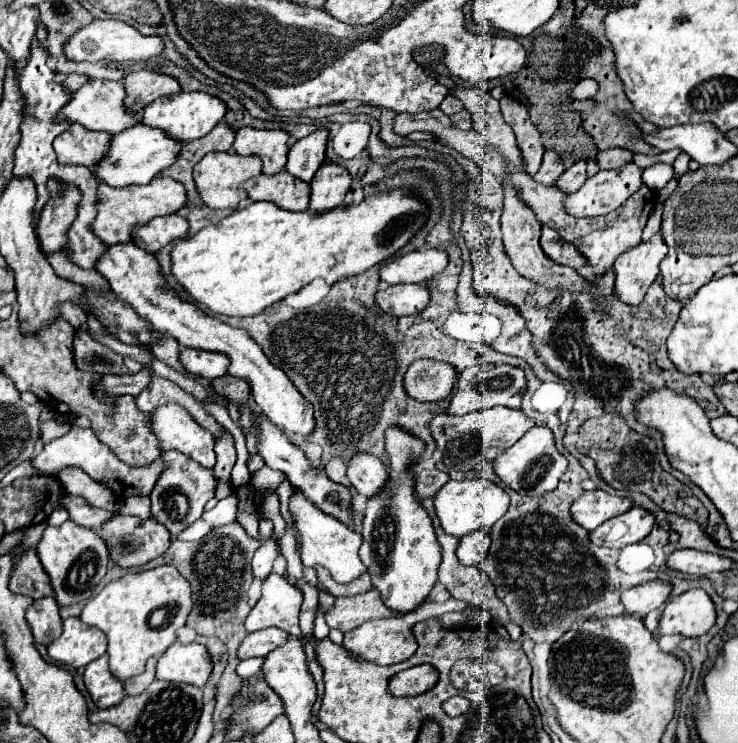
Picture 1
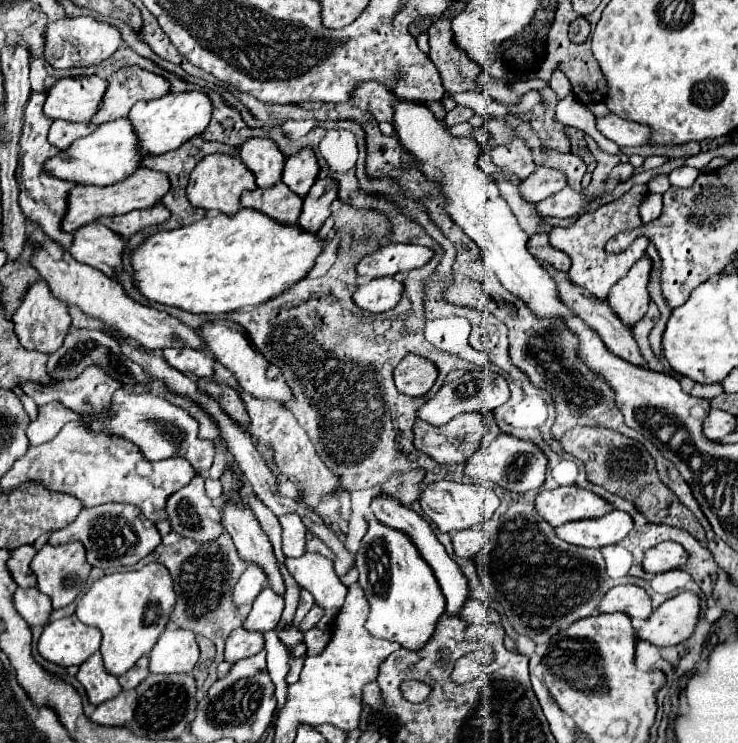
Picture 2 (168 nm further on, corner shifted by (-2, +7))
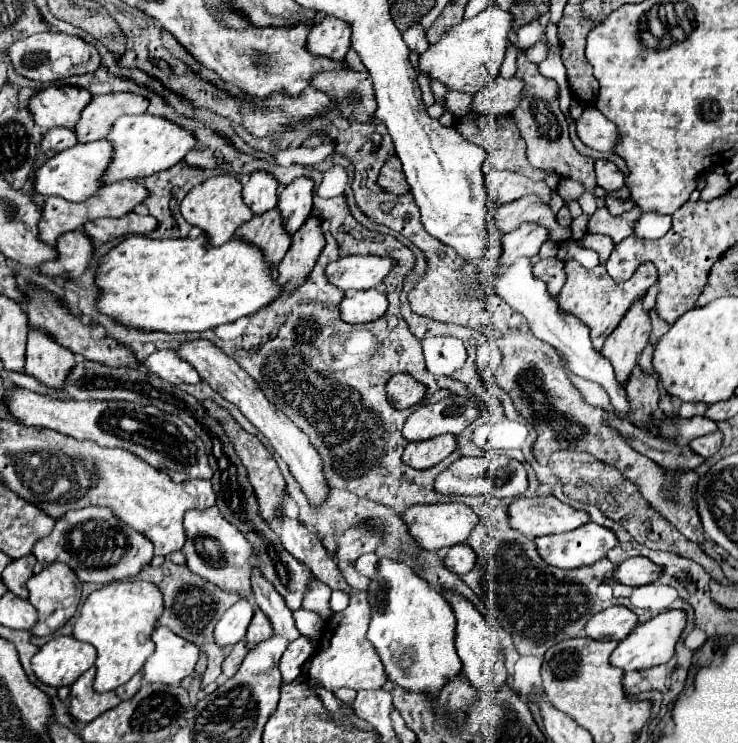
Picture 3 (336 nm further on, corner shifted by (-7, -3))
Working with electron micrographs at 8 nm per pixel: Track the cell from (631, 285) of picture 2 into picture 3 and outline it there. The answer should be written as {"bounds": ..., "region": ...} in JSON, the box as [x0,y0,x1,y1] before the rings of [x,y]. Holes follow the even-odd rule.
{"bounds":[602,302,650,386],"region":[[[636,302],[632,310],[624,316],[624,322],[608,336],[608,342],[604,344],[602,356],[610,360],[616,372],[616,380],[620,386],[626,386],[630,372],[638,364],[638,356],[648,344],[650,336],[650,318],[648,312],[644,312],[642,302]]]}

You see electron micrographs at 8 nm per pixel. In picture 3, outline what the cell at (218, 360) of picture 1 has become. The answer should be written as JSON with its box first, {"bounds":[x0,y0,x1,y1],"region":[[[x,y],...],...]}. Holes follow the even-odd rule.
{"bounds":[142,350,200,384],"region":[[[156,350],[142,362],[142,366],[146,368],[148,374],[156,374],[172,384],[200,382],[200,376],[196,374],[194,366],[182,360],[174,350]]]}

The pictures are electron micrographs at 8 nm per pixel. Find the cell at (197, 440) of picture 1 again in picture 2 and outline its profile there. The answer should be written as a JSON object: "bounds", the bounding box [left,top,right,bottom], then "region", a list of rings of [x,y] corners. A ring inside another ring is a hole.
{"bounds":[83,390,215,472],"region":[[[125,390],[115,392],[109,408],[115,412],[109,422],[93,422],[89,416],[83,416],[83,424],[87,424],[87,428],[91,428],[93,432],[105,432],[135,442],[149,460],[183,456],[197,472],[211,468],[215,444],[211,440],[199,438],[199,422],[187,410],[175,408],[175,404],[155,394],[125,394]]]}

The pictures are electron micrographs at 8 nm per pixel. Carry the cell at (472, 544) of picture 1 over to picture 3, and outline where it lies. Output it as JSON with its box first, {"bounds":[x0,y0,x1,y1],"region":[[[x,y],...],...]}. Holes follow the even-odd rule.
{"bounds":[442,544,476,576],"region":[[[458,544],[458,546],[452,546],[446,552],[442,552],[444,566],[458,576],[470,572],[474,568],[474,560],[476,560],[476,554],[472,554],[472,550],[468,550],[468,544]]]}

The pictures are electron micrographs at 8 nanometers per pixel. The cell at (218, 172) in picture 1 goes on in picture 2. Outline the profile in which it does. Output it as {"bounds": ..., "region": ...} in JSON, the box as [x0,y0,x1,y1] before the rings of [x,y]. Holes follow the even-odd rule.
{"bounds":[187,154,257,214],"region":[[[209,154],[191,172],[187,196],[195,208],[203,208],[203,210],[217,208],[225,214],[231,214],[241,208],[241,192],[245,188],[257,188],[257,184],[255,184],[253,172],[241,162],[241,158],[235,158],[229,154]]]}

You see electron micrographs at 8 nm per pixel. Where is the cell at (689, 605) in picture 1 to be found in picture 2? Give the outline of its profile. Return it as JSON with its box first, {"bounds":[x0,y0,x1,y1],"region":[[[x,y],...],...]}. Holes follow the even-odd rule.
{"bounds":[637,592,701,646],"region":[[[679,592],[653,610],[637,636],[655,646],[673,646],[687,640],[699,622],[701,598],[693,592]]]}

